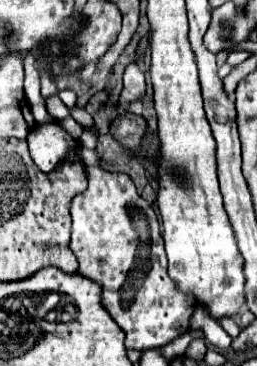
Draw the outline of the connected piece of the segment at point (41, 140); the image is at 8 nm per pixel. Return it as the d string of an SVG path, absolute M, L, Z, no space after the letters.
M58 123L38 125L28 135L28 145L38 169L50 171L70 151L70 135Z

